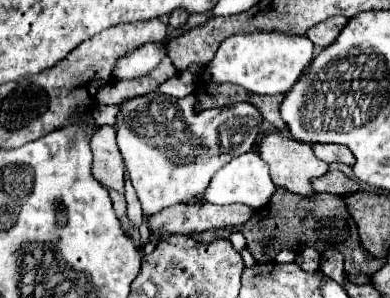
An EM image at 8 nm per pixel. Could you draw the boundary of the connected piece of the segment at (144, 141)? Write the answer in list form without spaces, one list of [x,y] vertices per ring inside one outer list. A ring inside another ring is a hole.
[[[151,92],[145,96],[129,98],[121,104],[121,114],[117,116],[117,124],[115,124],[117,146],[125,160],[125,168],[131,176],[131,182],[137,190],[137,196],[143,208],[143,224],[139,226],[141,243],[148,242],[150,231],[147,228],[147,218],[151,214],[157,214],[159,210],[173,206],[177,202],[199,202],[197,194],[205,192],[213,174],[221,166],[231,162],[235,156],[249,152],[263,126],[261,112],[249,102],[239,102],[225,108],[211,108],[203,112],[197,112],[193,108],[193,102],[195,102],[193,94],[175,102],[175,98],[161,98],[161,94]]]

